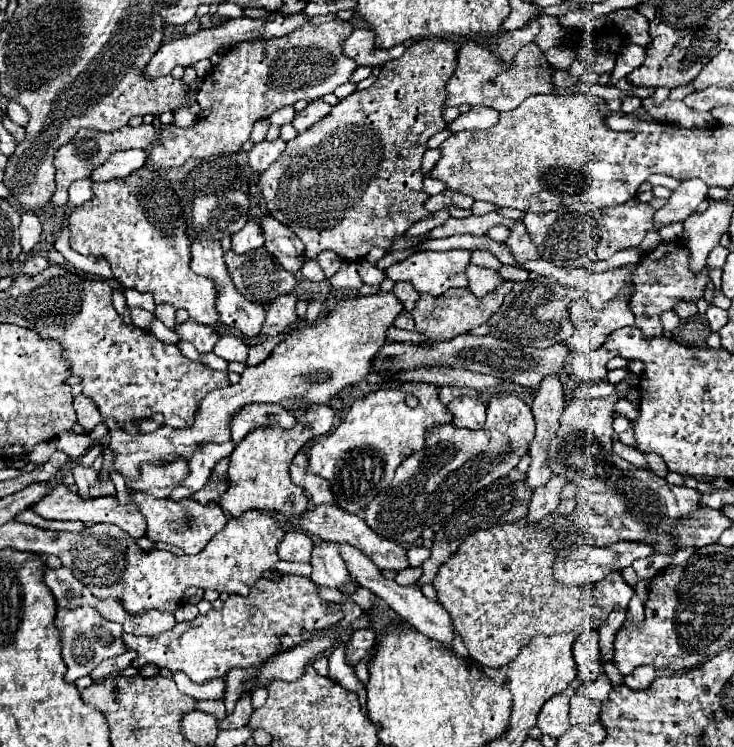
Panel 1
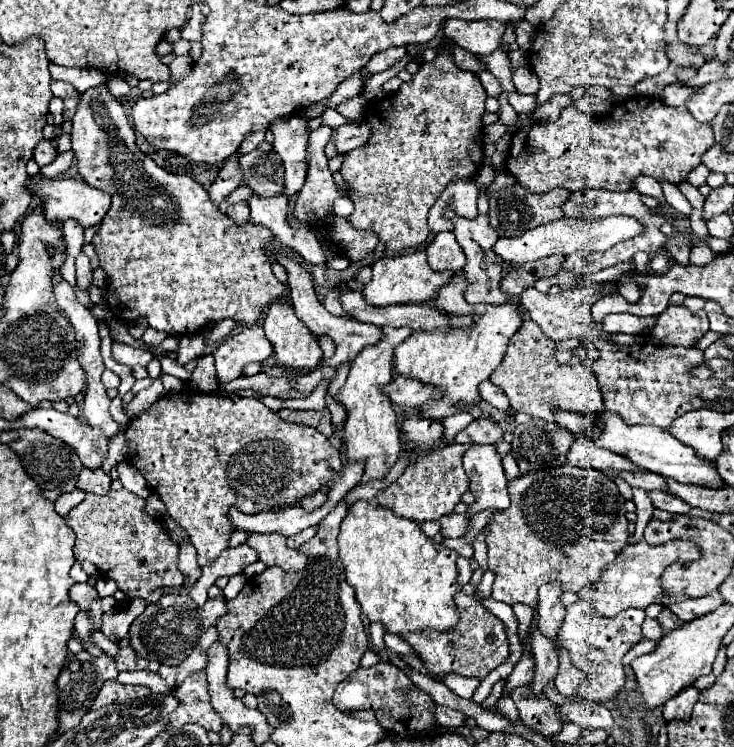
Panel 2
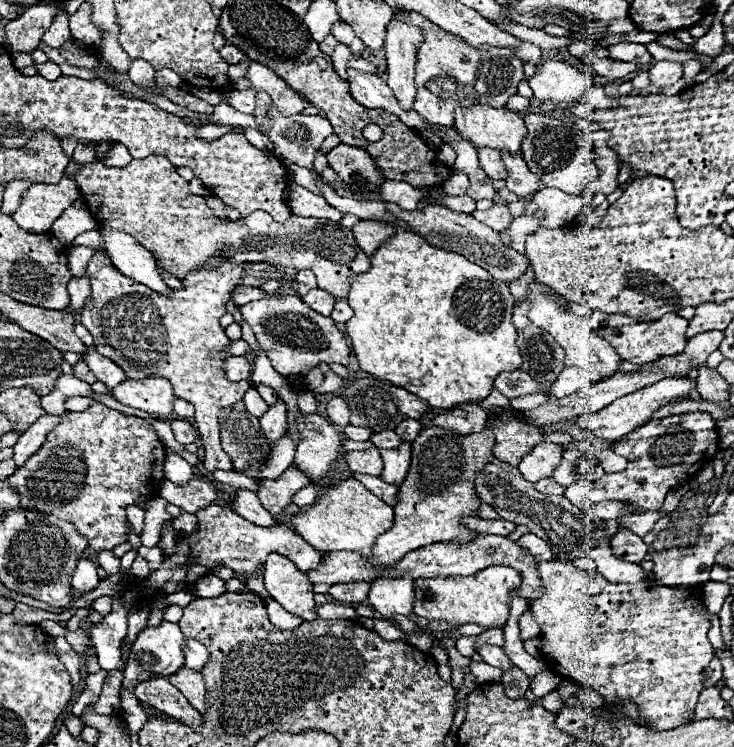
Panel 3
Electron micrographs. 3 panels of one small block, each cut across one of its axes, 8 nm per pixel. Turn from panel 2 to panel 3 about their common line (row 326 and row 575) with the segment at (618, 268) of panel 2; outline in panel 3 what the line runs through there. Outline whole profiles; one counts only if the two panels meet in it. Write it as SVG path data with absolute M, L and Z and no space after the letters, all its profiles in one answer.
M538 562L538 572L540 572L540 580L544 586L544 594L538 600L530 602L530 612L534 614L536 622L542 628L540 640L542 640L542 660L546 662L546 666L560 674L560 676L568 676L576 682L588 684L594 690L598 690L606 702L622 702L622 700L632 700L634 704L638 704L638 712L640 718L646 720L646 726L650 730L672 730L676 726L682 726L686 722L690 722L690 716L694 714L694 706L698 702L698 694L704 688L702 684L702 672L704 668L710 664L710 660L714 658L714 650L706 638L708 634L708 626L712 626L708 622L708 616L704 614L704 610L700 610L702 606L702 590L672 590L670 586L664 586L660 582L644 582L644 584L612 584L608 580L604 580L598 572L586 572L586 570L576 570L570 562Z

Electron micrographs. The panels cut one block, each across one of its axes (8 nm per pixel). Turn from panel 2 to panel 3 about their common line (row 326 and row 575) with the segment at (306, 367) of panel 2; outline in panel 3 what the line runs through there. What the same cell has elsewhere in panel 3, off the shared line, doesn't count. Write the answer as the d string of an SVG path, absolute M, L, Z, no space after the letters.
M268 554L264 562L264 586L270 596L282 604L284 610L312 622L314 616L314 592L308 576L296 568L294 562L280 554Z

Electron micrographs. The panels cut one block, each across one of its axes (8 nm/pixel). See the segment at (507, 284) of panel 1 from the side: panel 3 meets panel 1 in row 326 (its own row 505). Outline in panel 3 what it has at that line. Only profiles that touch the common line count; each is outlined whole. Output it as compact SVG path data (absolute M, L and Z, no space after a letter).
M440 426L424 428L412 442L412 464L400 486L400 504L394 506L394 526L372 546L370 558L356 552L332 552L324 556L324 564L318 570L310 570L310 582L324 584L348 584L348 582L372 582L380 570L394 566L398 558L434 542L472 542L478 532L460 526L462 516L478 516L474 478L490 458L494 448L494 434L484 428L480 434L460 436L454 430Z

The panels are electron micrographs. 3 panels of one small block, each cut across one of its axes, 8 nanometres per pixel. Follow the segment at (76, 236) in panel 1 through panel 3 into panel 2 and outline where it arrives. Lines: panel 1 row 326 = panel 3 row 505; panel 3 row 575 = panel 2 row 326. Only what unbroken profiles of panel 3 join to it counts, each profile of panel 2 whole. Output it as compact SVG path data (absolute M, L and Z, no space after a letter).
M106 84L90 88L82 94L78 110L72 118L72 152L82 180L108 192L112 206L106 212L100 228L92 240L100 268L108 274L110 286L106 304L122 322L146 318L150 328L168 334L194 336L212 322L232 318L240 326L254 326L270 304L282 300L286 286L272 274L272 246L274 236L268 228L252 222L236 226L224 212L220 212L208 192L190 176L176 176L160 168L148 154L136 146L136 132L128 124L122 104L106 90Z

